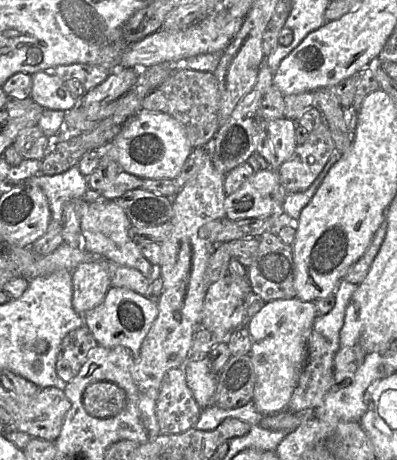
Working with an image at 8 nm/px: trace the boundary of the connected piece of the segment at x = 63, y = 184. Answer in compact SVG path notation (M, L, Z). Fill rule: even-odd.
M77 165L67 171L44 175L42 173L28 179L38 184L49 201L51 221L60 223L63 220L63 211L66 203L70 200L83 200L89 185Z

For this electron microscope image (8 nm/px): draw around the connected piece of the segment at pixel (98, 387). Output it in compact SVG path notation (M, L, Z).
M95 382L84 390L82 404L90 416L110 418L119 414L126 406L126 393L115 384Z

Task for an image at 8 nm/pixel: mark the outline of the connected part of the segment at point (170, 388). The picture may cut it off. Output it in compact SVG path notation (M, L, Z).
M183 365L166 372L155 404L160 434L179 434L195 428L201 412L187 386Z

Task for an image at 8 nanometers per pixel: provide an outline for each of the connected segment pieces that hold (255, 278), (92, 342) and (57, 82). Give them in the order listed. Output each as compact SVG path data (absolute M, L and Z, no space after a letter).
M274 230L259 237L259 247L248 267L248 274L254 294L265 302L296 296L293 248L285 244Z
M85 325L68 333L63 339L56 362L59 379L64 383L71 381L85 364L89 351L96 345L98 343Z
M39 71L31 76L30 96L44 109L67 112L77 104L79 98L75 98L66 88L65 82L51 71Z

